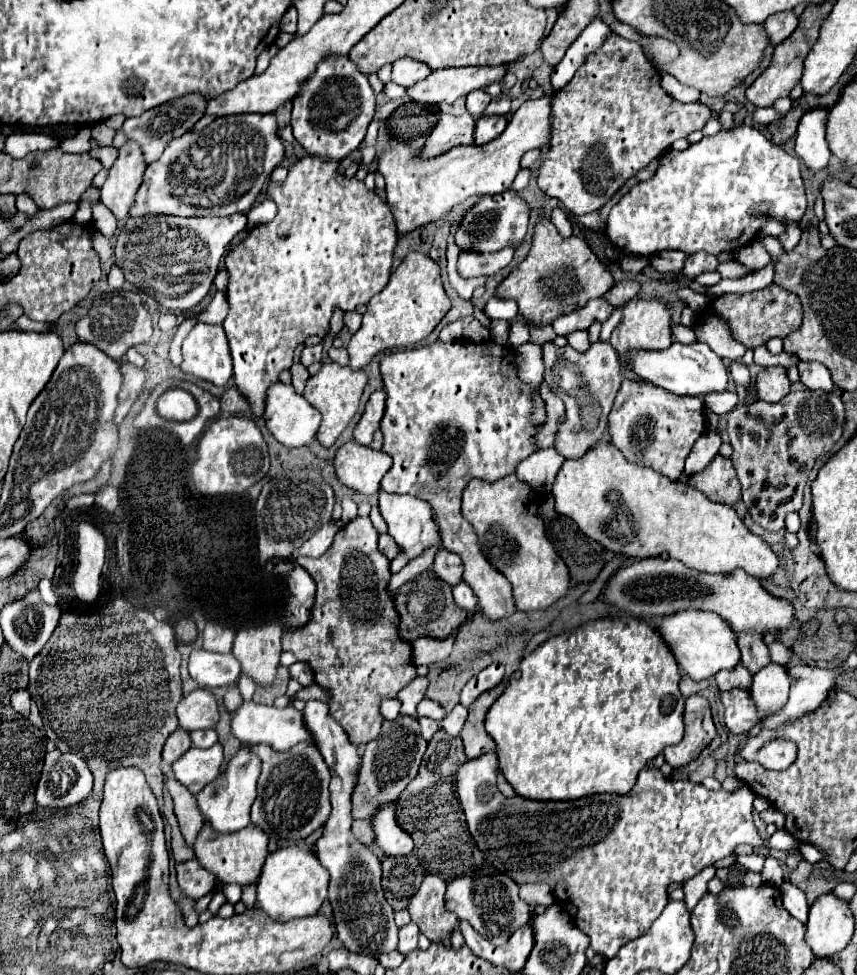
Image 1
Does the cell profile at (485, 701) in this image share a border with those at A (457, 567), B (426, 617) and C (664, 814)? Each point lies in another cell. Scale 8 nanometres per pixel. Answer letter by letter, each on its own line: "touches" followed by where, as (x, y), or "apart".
A: apart
B: apart
C: touches (481, 754)

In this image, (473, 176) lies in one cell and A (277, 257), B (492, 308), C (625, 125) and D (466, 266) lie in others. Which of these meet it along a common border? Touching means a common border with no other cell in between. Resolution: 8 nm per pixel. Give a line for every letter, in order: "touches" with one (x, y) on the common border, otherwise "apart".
A: touches (392, 216)
B: apart
C: touches (552, 117)
D: apart

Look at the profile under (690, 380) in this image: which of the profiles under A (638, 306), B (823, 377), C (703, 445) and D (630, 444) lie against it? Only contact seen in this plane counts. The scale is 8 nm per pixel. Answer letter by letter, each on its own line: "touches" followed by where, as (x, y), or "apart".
A: touches (649, 350)
B: apart
C: apart
D: touches (676, 393)

